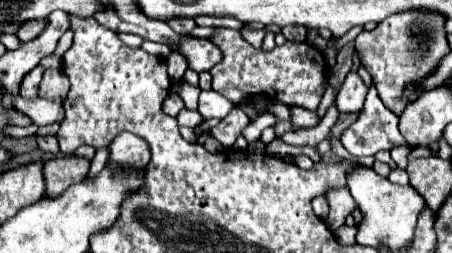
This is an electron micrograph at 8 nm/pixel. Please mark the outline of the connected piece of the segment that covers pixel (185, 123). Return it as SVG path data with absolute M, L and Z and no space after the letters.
M183 109L183 111L177 115L177 123L179 123L179 127L191 127L191 129L195 129L201 121L203 121L203 117L201 117L199 111Z

